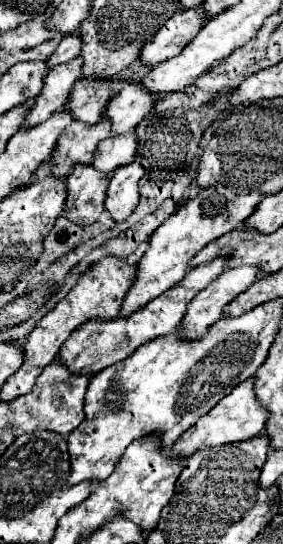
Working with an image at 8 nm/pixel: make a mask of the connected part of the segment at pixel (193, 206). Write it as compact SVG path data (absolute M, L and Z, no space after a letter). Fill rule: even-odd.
M224 186L200 190L200 194L194 200L190 200L184 208L180 208L176 214L172 214L152 234L148 250L136 264L134 284L126 294L118 316L130 316L130 314L138 312L150 300L154 300L168 288L176 286L188 272L188 266L186 266L188 260L192 260L212 240L236 230L256 210L260 198L262 198L262 194L258 194L258 192L248 192L248 194L240 196L240 194L234 194L234 190L224 188Z

